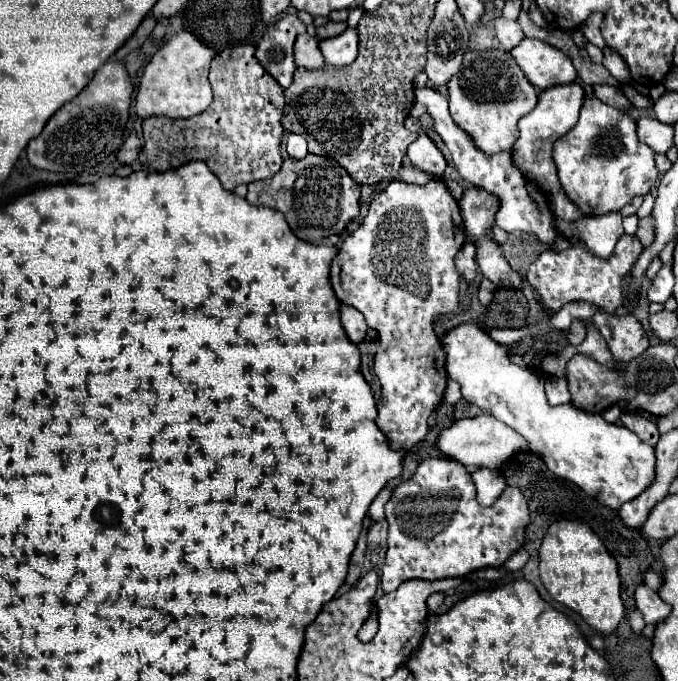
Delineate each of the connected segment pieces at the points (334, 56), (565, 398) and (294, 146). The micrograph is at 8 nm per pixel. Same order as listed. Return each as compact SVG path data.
M347 29L345 33L341 33L337 37L323 39L319 43L319 49L325 57L325 63L335 65L335 67L349 65L357 57L357 31Z
M549 377L545 383L545 393L551 405L563 405L571 401L571 393L567 389L567 381L565 379L557 379L557 377Z
M291 133L289 137L287 137L287 153L291 155L291 157L295 157L295 159L303 159L309 151L307 151L307 141L301 137L301 135L295 135L295 133Z

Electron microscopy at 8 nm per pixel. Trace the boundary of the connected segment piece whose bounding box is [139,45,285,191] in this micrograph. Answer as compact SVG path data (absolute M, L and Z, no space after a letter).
M237 45L217 55L209 73L213 103L197 117L171 121L155 115L145 119L145 147L139 153L139 161L155 171L169 171L199 159L207 163L229 191L239 183L273 177L281 169L281 117L285 99L279 83L275 83L259 63L255 63L253 53L255 47Z

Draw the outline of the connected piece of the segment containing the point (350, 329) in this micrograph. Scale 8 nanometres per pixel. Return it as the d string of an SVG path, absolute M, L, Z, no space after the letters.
M341 305L341 323L343 323L343 329L345 329L347 337L355 345L365 339L365 335L367 335L367 323L365 323L363 315L355 307Z

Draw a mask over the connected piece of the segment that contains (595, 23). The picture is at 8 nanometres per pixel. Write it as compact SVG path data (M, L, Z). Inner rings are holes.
M593 13L593 15L587 19L585 27L581 27L581 31L585 33L585 37L587 37L593 45L597 45L599 49L605 49L605 41L603 41L603 37L601 37L601 33L599 33L601 19L603 19L601 13Z

